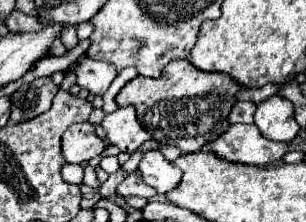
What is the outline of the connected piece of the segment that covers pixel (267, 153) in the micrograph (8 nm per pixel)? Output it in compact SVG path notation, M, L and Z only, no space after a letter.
M231 124L229 130L209 144L209 150L229 162L267 166L281 162L289 144L267 140L255 124Z

